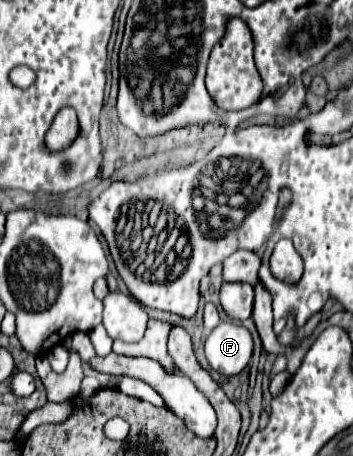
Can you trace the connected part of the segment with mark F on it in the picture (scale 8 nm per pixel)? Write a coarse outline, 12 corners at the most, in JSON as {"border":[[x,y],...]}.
{"border":[[220,323],[206,359],[220,375],[238,375],[252,357],[252,335]]}

